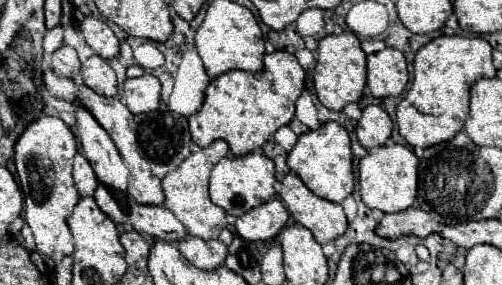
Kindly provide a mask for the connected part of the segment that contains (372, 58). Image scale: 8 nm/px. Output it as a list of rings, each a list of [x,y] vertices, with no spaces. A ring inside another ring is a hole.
[[[392,47],[367,55],[367,81],[374,97],[400,95],[410,81],[408,63],[404,55]]]

